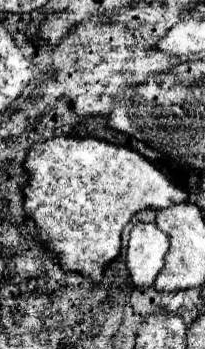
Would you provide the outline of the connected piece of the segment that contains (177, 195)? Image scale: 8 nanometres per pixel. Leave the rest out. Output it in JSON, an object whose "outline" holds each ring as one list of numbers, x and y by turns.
{"outline":[[56,137,56,139,50,139,50,141,42,141,42,143,34,143,30,147,30,153,26,157,26,171,30,173,30,181,24,185,24,195,26,195,26,213,34,219,36,227,38,227,38,241,42,241,44,245,48,245,50,249,54,249,54,253,60,255,62,259,62,267,66,271,82,271,84,275,92,277,94,283,98,283,102,279,102,267,108,265,112,259,118,257,120,253,120,233,124,229,124,225,130,221,130,217,140,211,140,209,146,209,146,207,152,207,152,209,162,209,162,207,170,207,174,203,182,203,188,199,188,193,180,187,176,187,164,173,160,173,148,159,144,159,138,151,132,151,128,147,116,147,112,143,106,143,106,141,98,141,98,139,80,139,80,137]]}

